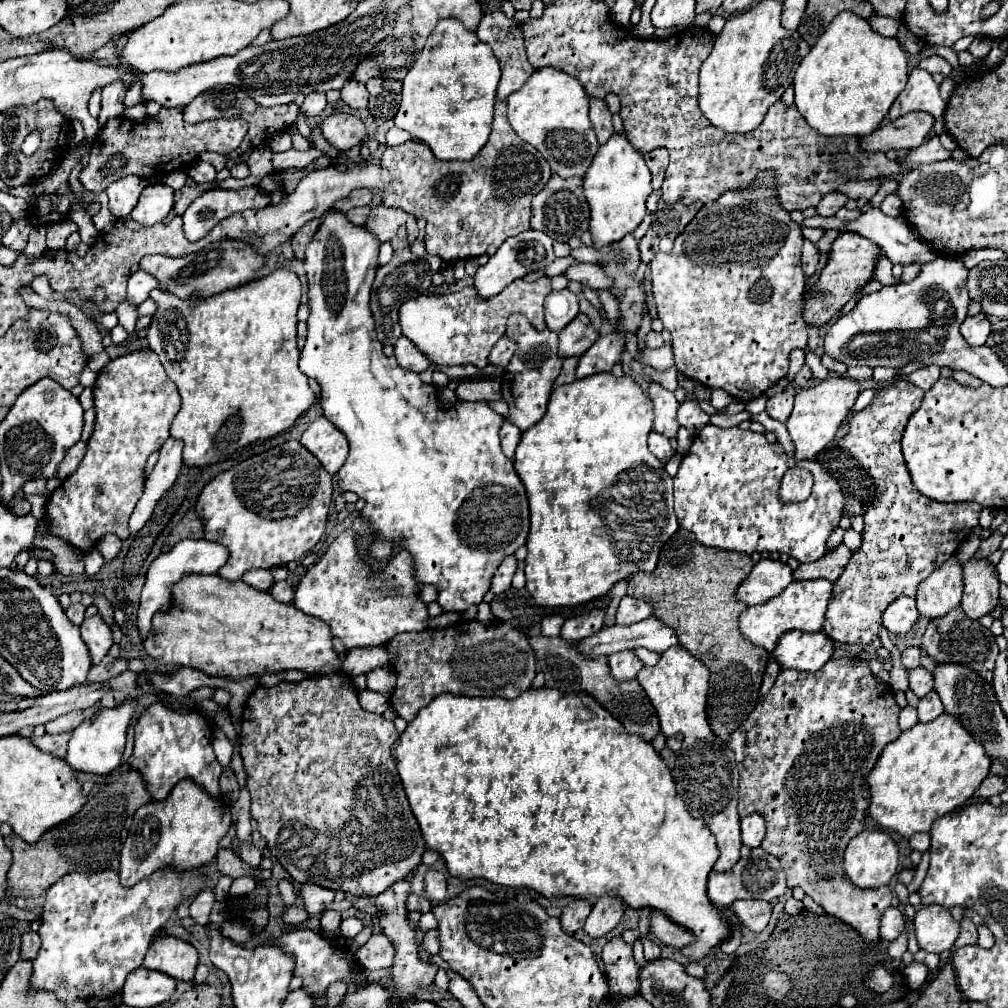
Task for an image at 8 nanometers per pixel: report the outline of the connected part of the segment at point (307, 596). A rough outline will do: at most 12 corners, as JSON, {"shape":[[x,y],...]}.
{"shape":[[345,529],[295,589],[347,649],[425,631],[413,557],[361,559]]}

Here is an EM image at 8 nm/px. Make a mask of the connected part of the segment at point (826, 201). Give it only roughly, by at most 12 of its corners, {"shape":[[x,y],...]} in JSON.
{"shape":[[833,191],[815,207],[819,215],[829,217],[845,205],[845,195]]}

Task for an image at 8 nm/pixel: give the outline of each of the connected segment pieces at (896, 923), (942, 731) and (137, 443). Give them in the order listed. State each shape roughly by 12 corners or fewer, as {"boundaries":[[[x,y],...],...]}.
{"boundaries":[[[889,907],[881,917],[881,939],[893,941],[903,931],[903,915]],[[949,713],[869,775],[877,827],[911,837],[965,805],[993,759]],[[151,349],[109,361],[47,531],[79,553],[127,521],[181,405]]]}

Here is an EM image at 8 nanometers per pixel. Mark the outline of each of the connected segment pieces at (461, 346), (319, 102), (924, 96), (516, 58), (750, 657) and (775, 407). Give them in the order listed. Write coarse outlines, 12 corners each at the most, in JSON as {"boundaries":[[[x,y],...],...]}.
{"boundaries":[[[551,279],[401,305],[403,335],[433,365],[483,369],[511,313],[543,331]],[[309,93],[299,107],[305,117],[321,115],[325,93]],[[909,73],[907,87],[889,109],[889,119],[911,111],[943,117],[947,101],[931,73]],[[501,11],[485,15],[477,37],[501,65],[497,99],[533,75],[521,25]],[[679,529],[629,579],[709,667],[707,719],[755,709],[769,653],[739,631],[749,555]],[[777,393],[767,401],[771,419],[785,423],[793,409],[793,395]]]}

